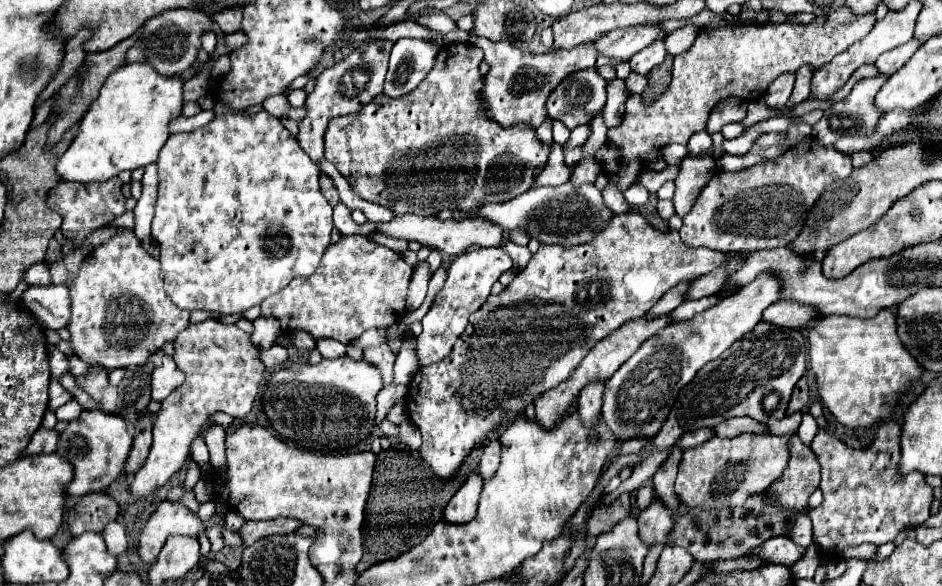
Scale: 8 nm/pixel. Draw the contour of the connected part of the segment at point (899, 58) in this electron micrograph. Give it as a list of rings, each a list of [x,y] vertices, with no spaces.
[[[912,37],[908,43],[904,43],[904,45],[892,49],[892,51],[888,51],[888,53],[884,53],[884,55],[878,57],[878,61],[876,61],[878,71],[880,71],[882,75],[890,77],[890,75],[896,73],[922,45],[924,45],[922,41],[918,41],[916,37]]]

